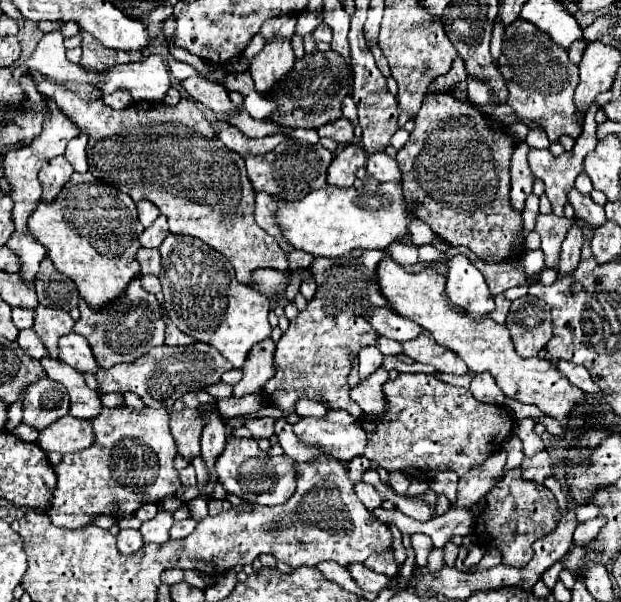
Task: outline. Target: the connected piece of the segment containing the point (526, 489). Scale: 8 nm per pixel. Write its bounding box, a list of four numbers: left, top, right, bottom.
[474,468,560,568]

